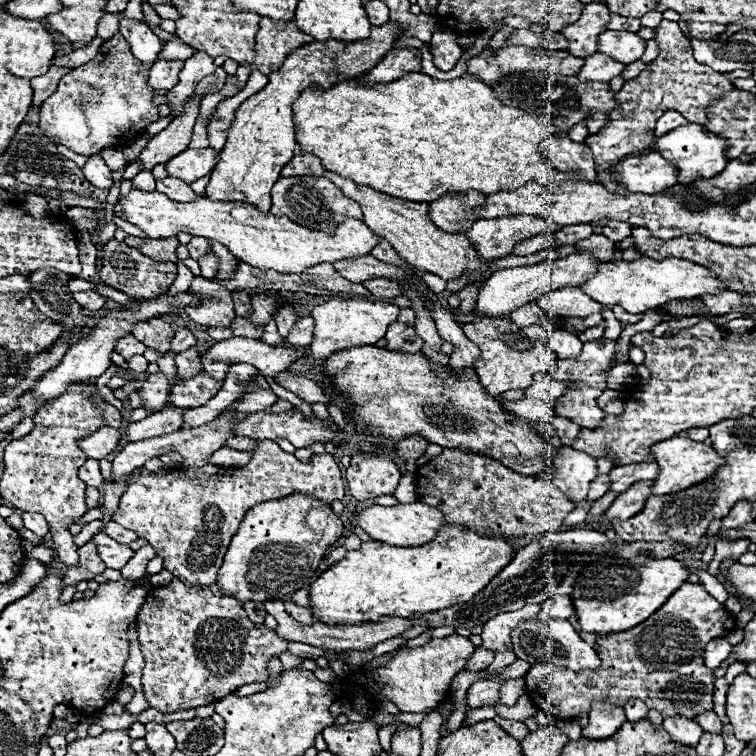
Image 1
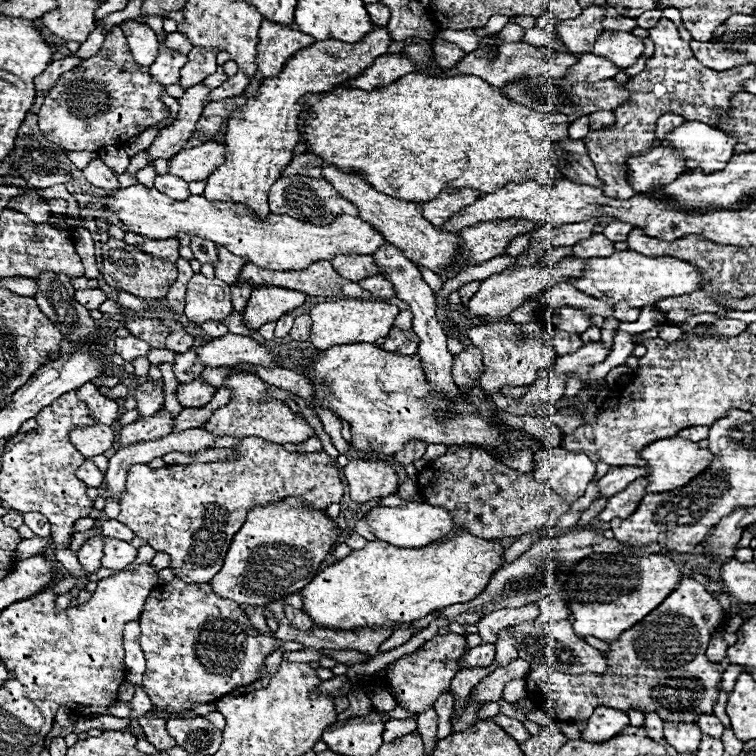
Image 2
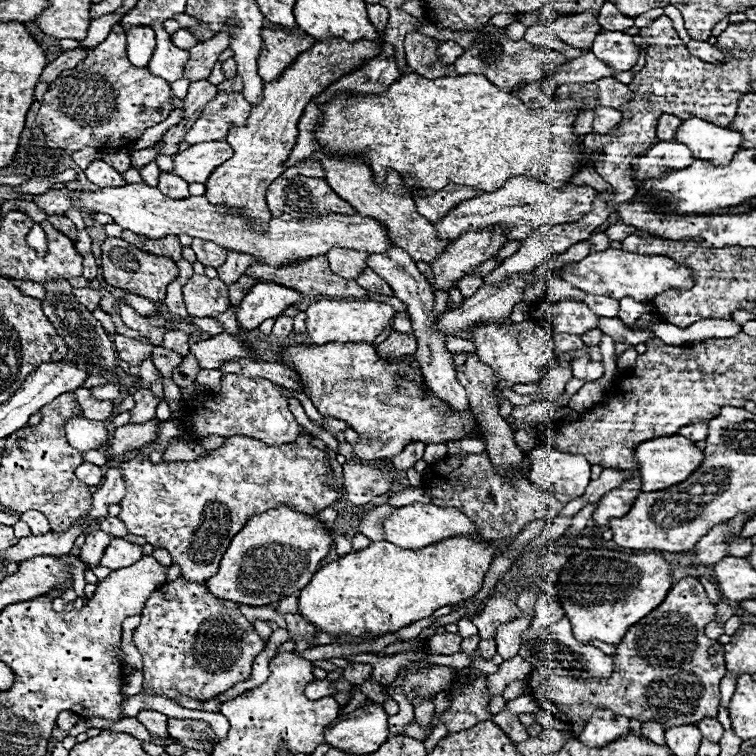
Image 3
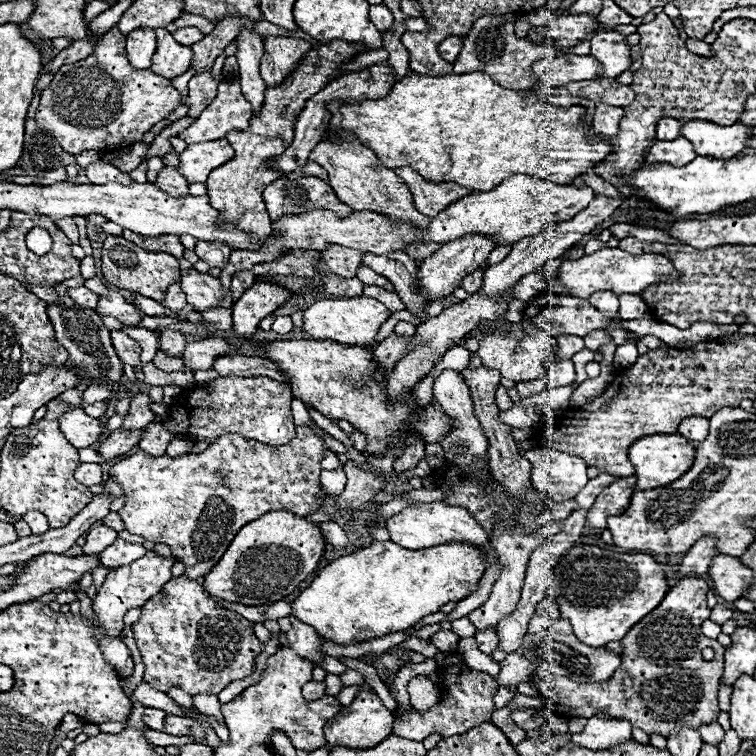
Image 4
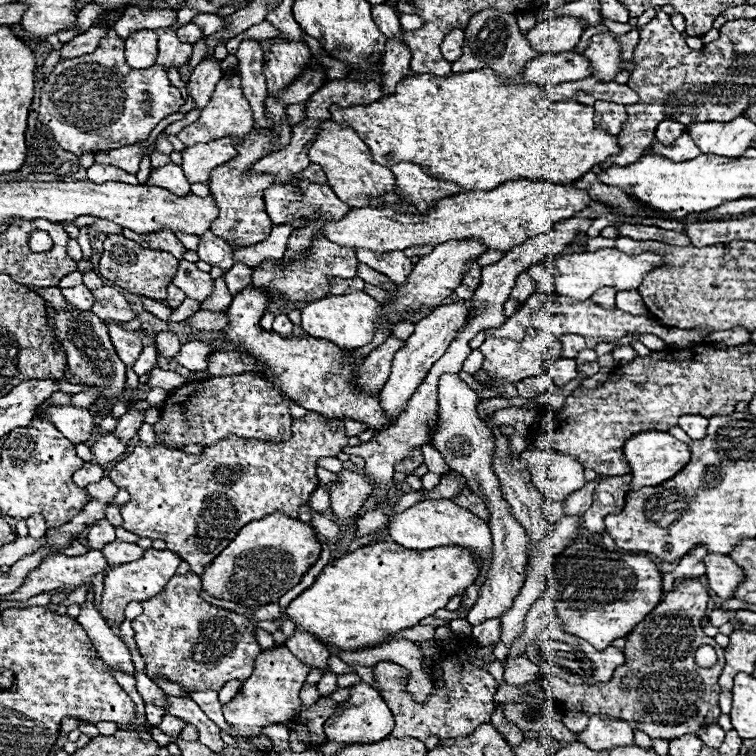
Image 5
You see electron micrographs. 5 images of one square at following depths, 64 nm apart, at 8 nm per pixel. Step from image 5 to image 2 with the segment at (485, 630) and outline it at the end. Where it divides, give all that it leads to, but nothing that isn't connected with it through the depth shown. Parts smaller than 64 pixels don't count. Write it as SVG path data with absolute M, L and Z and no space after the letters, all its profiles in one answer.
M480 644L472 648L460 662L462 668L486 668L494 662L494 646L492 644Z

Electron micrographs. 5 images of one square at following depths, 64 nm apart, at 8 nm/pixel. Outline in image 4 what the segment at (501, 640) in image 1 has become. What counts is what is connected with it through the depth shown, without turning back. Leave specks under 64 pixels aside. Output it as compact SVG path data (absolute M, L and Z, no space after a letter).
M554 520L550 522L548 526L544 526L536 536L524 536L520 532L520 528L504 528L504 526L496 526L494 528L494 534L492 534L492 546L498 554L498 560L502 564L502 574L500 578L496 580L494 588L492 588L492 594L490 598L480 606L476 608L474 612L468 614L468 618L472 620L472 624L478 628L478 630L486 630L486 628L492 628L496 626L500 620L504 620L506 616L510 616L518 604L518 598L520 598L520 590L524 586L524 574L526 574L526 564L528 564L528 558L530 554L540 546L540 542L546 542L552 534L558 534L562 530L562 520Z

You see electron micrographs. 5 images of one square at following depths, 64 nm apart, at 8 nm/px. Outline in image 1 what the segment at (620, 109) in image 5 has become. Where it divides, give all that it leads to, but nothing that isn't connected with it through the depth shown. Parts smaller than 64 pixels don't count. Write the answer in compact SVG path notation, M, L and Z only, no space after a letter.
M598 112L598 114L592 114L586 118L586 126L588 126L588 132L590 134L598 134L608 122L608 116L604 112Z

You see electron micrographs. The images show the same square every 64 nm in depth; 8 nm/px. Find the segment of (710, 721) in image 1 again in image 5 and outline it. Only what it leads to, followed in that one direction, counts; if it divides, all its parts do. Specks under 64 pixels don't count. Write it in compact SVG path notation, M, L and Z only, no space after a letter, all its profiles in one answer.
M714 724L714 726L706 726L704 730L698 732L700 740L704 742L704 746L710 746L710 748L718 748L718 746L722 744L724 734L726 734L726 732L724 732L718 724Z

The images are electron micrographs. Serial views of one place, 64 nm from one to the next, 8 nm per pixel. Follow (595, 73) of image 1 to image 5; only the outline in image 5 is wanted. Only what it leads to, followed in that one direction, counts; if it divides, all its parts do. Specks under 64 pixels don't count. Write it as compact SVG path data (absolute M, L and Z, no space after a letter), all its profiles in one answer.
M576 52L544 54L526 64L526 82L536 82L542 86L554 86L562 82L576 82L592 76L592 64L588 58Z

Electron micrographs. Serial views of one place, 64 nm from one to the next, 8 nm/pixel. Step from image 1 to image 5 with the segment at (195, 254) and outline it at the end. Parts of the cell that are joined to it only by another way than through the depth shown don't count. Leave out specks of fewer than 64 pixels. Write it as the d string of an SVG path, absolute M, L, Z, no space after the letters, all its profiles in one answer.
M204 234L200 238L200 244L198 244L198 256L200 260L212 264L212 266L218 266L222 270L230 268L234 264L232 260L232 248L228 242L224 242L222 238L214 236L214 234Z

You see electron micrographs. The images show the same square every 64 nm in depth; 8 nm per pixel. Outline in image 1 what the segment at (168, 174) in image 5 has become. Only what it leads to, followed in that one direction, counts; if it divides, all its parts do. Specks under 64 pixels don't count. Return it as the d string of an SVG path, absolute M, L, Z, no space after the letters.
M178 178L158 180L156 186L158 186L158 190L160 190L162 194L166 194L166 196L168 196L170 200L174 200L174 202L192 202L194 198L202 198L200 194L196 194L196 192L190 188L190 184L182 182L182 180L178 180Z

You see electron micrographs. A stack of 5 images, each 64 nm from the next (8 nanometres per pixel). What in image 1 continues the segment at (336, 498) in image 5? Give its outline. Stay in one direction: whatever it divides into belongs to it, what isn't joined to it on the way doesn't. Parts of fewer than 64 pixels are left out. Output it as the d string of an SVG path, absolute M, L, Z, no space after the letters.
M354 454L346 468L346 478L350 494L358 500L368 500L382 494L394 494L400 472L390 456Z

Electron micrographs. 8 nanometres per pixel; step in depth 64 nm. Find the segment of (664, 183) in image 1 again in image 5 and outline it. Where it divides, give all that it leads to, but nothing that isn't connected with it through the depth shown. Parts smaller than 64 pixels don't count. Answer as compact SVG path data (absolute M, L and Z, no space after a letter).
M682 134L670 146L662 146L662 142L656 142L652 146L652 154L670 158L672 162L684 162L686 158L696 158L702 152L698 150L698 146L692 142L692 138L688 134Z

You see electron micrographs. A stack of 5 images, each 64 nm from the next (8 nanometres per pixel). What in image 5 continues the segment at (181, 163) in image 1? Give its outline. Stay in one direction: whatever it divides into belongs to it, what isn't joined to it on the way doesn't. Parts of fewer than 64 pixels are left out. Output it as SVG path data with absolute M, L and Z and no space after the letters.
M220 138L206 144L186 146L182 150L182 170L190 184L194 182L208 182L210 170L222 166L230 158L236 156L236 148L230 138Z

